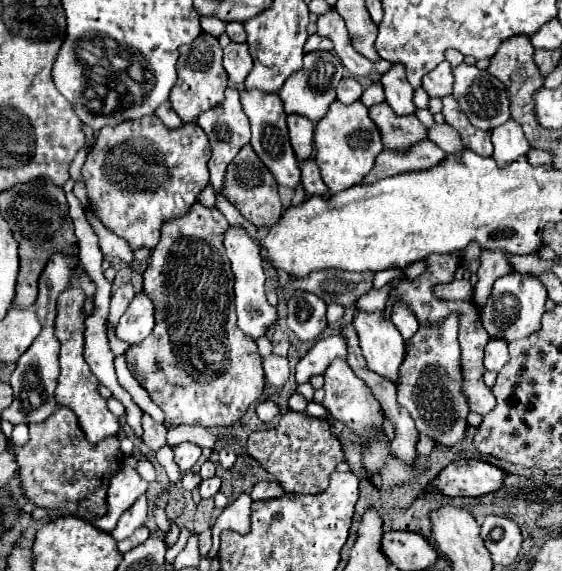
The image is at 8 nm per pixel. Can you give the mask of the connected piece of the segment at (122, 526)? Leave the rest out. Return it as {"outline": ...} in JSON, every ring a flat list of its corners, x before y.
{"outline":[[142,494,130,508,128,512,124,512,116,524,116,528,110,532,114,540,124,540,128,538,136,528,140,528,148,516,148,494]]}

